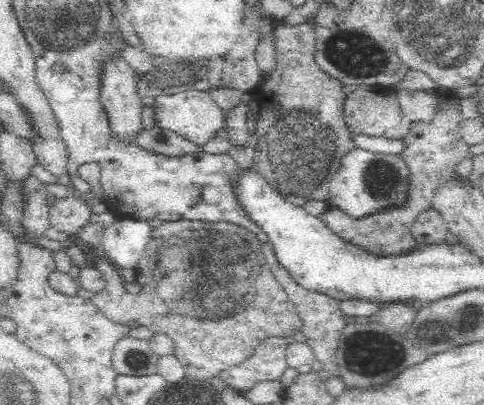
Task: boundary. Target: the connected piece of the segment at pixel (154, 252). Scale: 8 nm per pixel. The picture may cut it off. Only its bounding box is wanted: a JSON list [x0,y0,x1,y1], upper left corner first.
[88,221,302,377]

